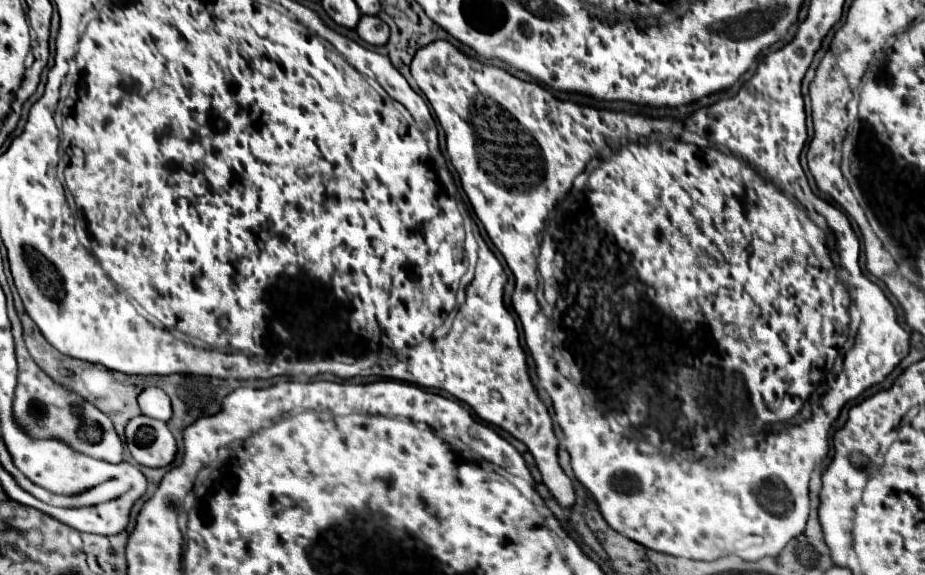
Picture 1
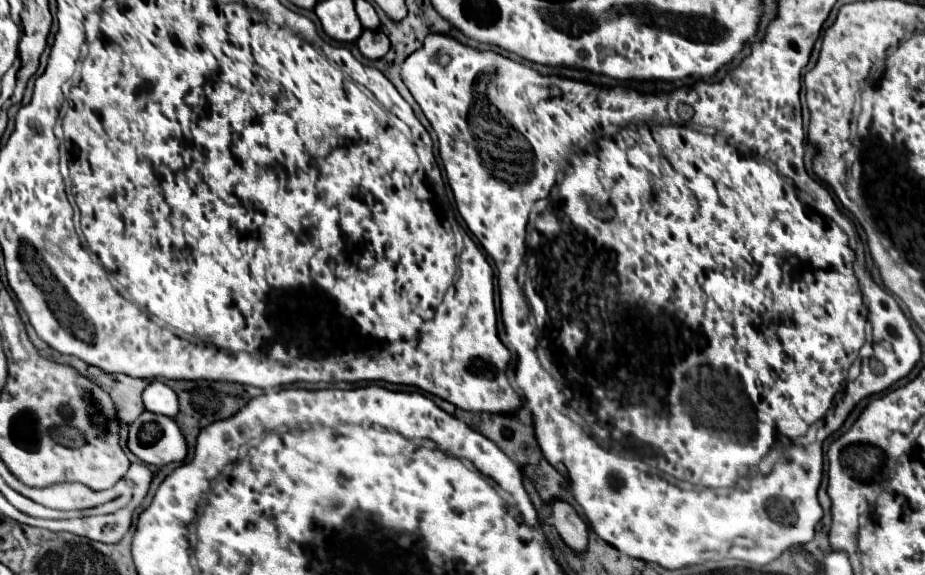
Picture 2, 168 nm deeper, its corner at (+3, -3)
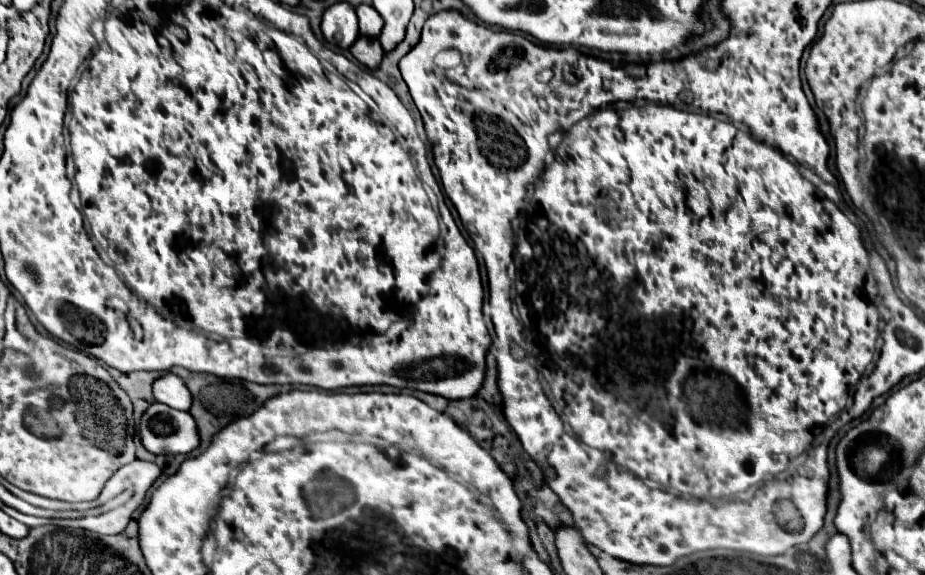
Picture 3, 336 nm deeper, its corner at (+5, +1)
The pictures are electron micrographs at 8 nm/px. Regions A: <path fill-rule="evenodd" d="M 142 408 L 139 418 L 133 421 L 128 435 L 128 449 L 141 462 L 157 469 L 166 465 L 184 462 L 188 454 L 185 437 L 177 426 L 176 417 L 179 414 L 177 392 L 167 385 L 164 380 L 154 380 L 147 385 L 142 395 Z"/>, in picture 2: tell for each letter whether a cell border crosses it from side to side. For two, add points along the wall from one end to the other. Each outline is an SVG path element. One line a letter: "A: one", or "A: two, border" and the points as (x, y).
A: two, border (143, 410), (148, 409), (156, 413), (163, 413), (175, 419)

